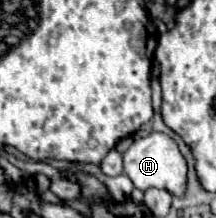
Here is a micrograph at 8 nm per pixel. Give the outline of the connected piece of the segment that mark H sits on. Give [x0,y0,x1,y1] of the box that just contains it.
[123,133,187,195]

